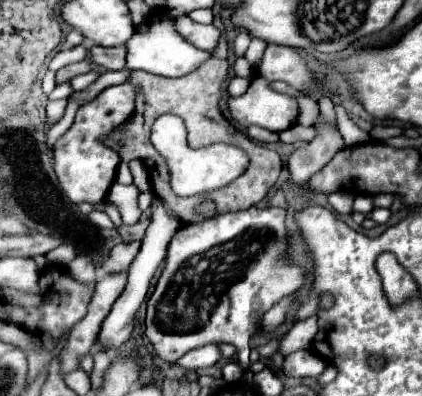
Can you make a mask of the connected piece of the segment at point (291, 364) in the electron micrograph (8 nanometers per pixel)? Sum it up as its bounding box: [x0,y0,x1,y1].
[282,351,326,377]

